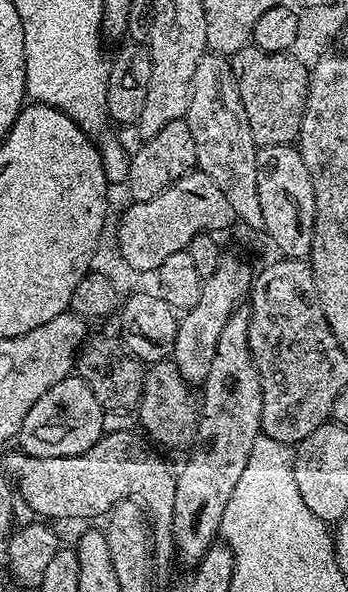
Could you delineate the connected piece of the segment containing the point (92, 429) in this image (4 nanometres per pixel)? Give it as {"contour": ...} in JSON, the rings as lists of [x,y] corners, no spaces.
{"contour":[[[72,374],[49,388],[31,406],[27,416],[23,418],[17,437],[20,449],[36,458],[51,459],[52,456],[81,455],[93,447],[105,433],[105,415],[86,382],[78,375]]]}

